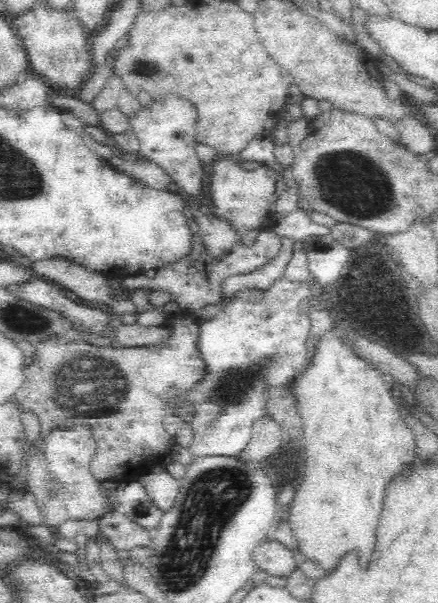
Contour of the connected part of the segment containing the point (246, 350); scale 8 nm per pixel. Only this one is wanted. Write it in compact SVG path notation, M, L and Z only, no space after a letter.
M288 278L280 280L274 284L272 290L264 292L266 294L266 302L264 304L248 304L248 302L234 302L228 308L224 308L214 320L210 322L202 322L200 330L200 350L202 356L206 358L208 366L210 366L210 378L206 378L206 382L200 386L198 394L194 394L194 402L198 406L198 416L192 422L194 428L194 440L188 446L192 458L210 458L210 456L222 456L222 458L238 458L238 454L242 450L246 450L250 438L252 438L252 430L254 430L254 422L258 418L262 418L262 406L264 406L264 398L262 398L262 390L264 388L274 388L274 386L292 386L292 382L306 370L306 358L308 358L308 350L304 348L308 332L310 332L310 324L312 320L308 318L308 314L302 314L300 302L302 300L310 300L316 308L322 302L322 284L314 278L312 284L308 284L306 280L294 280L290 282Z

